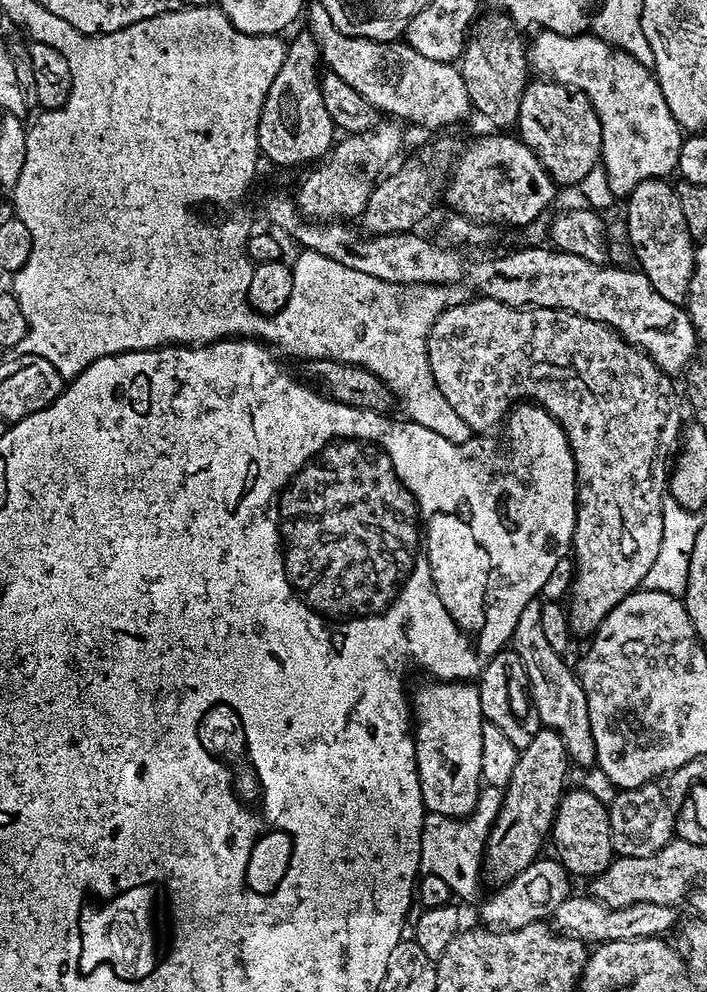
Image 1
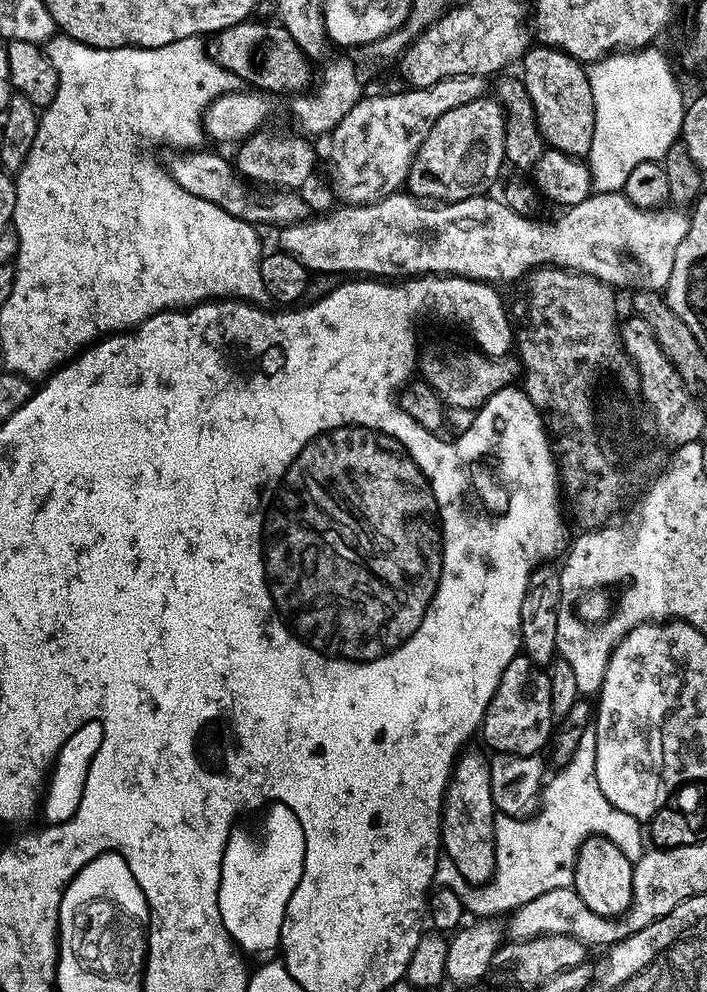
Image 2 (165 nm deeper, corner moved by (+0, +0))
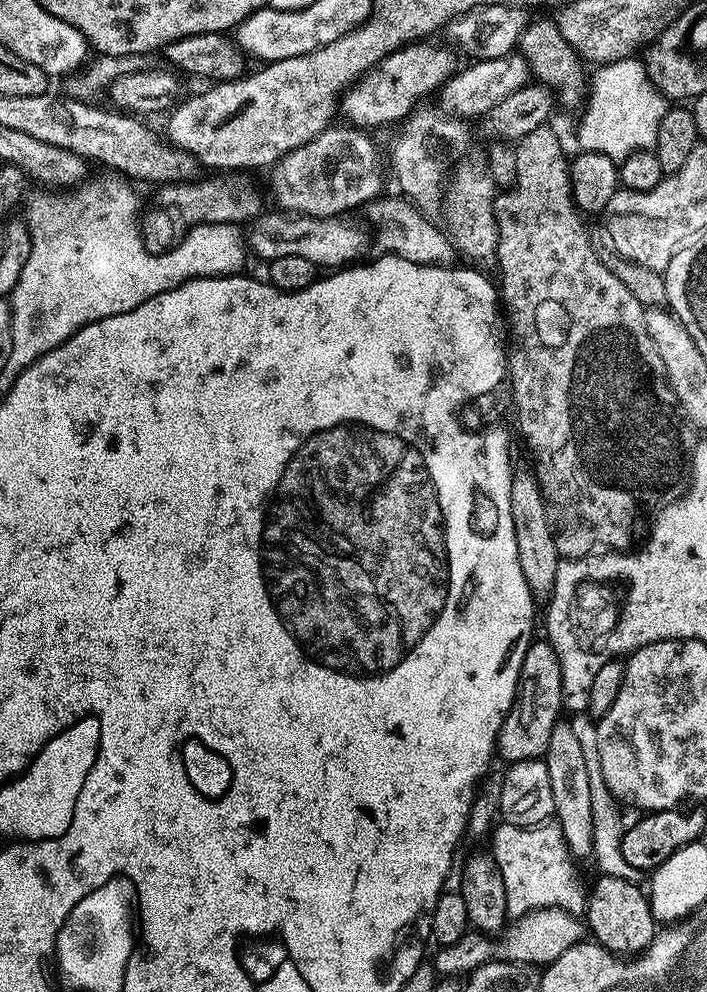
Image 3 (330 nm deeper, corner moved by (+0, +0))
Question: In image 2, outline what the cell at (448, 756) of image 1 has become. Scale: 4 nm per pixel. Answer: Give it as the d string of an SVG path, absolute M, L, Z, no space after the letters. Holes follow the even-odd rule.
M465 751L452 767L452 776L448 780L448 789L444 792L444 817L440 823L440 843L443 855L454 866L458 866L458 874L466 878L468 884L481 885L492 879L496 869L496 817L494 798L490 794L490 774L485 757L478 753Z

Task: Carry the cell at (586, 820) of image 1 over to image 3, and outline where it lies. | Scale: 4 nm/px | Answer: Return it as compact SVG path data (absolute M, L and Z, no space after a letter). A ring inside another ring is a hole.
M604 874L599 877L601 880L586 898L586 928L590 933L591 939L595 943L601 944L608 952L614 952L621 958L632 958L637 954L644 954L648 947L652 945L653 938L656 937L658 931L658 921L652 915L652 905L649 897L646 895L645 889L640 884L631 884L622 878L618 878L614 874Z

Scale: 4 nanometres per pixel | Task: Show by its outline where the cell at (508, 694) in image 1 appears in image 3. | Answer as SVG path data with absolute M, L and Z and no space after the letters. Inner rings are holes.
M533 639L526 650L526 658L522 658L516 700L506 714L496 739L499 759L507 762L541 759L550 746L550 734L557 720L561 719L562 709L562 666L558 662L558 654L547 639Z

